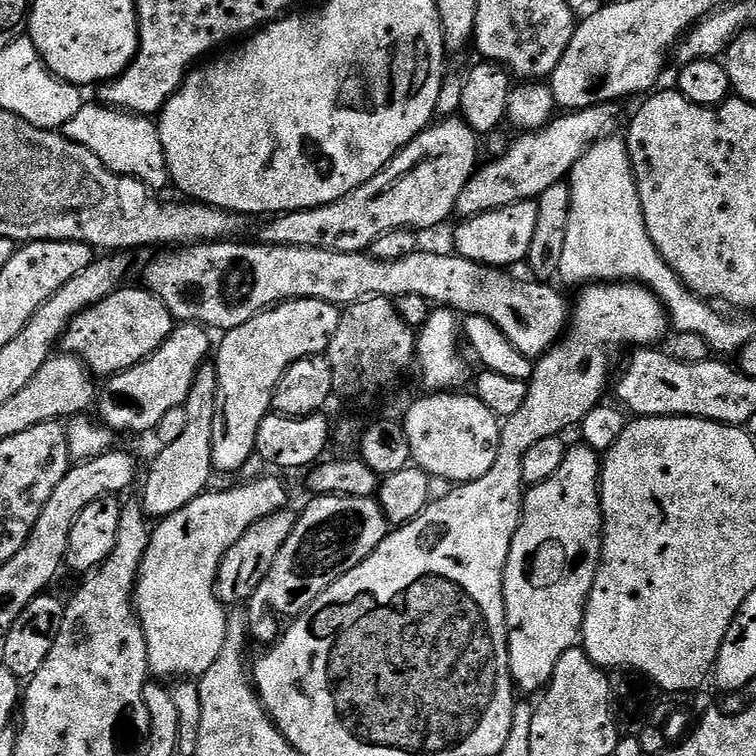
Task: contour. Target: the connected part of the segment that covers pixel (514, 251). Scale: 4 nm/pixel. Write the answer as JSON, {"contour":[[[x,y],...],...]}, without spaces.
{"contour":[[[523,200],[514,206],[469,216],[459,222],[455,255],[475,264],[484,264],[487,268],[508,270],[511,264],[523,265],[528,259],[530,242],[534,242],[534,230],[538,226],[538,203],[535,200]]]}

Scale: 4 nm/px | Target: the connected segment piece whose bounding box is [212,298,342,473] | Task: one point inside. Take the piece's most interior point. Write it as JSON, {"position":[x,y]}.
{"position":[252,357]}

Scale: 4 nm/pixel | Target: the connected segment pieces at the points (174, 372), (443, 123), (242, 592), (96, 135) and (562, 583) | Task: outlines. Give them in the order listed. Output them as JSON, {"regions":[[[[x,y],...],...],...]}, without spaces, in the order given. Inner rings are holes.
{"regions":[[[[177,323],[172,333],[162,342],[162,346],[155,348],[148,358],[141,364],[135,364],[133,368],[127,368],[125,372],[117,372],[115,376],[103,385],[98,396],[99,419],[107,424],[117,434],[128,432],[151,433],[158,426],[158,421],[175,408],[183,408],[186,398],[190,394],[190,386],[194,386],[194,378],[200,367],[209,359],[214,344],[208,341],[209,329],[198,324]]],[[[459,115],[437,119],[419,132],[379,174],[370,178],[370,182],[358,186],[358,190],[346,194],[338,202],[323,204],[320,208],[307,208],[301,212],[286,212],[269,219],[269,224],[258,236],[259,243],[325,248],[335,252],[368,252],[372,243],[390,230],[436,228],[448,215],[456,212],[458,194],[462,194],[462,186],[466,186],[478,167],[482,144],[476,140],[479,140],[477,132]]],[[[291,507],[282,508],[279,512],[254,522],[254,526],[250,526],[250,530],[246,530],[246,534],[242,534],[242,538],[238,538],[238,542],[234,542],[230,550],[226,550],[216,579],[216,596],[221,604],[225,606],[247,605],[254,590],[258,590],[262,578],[270,574],[270,566],[274,566],[274,558],[278,550],[282,550],[286,538],[290,538],[294,530],[298,516],[295,511],[293,513],[292,511]]],[[[85,102],[66,122],[62,129],[64,136],[90,150],[112,172],[119,176],[129,176],[140,180],[150,189],[169,187],[170,177],[166,158],[162,150],[160,129],[155,119],[138,116],[134,112],[122,112],[119,108],[110,108],[99,102]]],[[[576,442],[576,445],[573,443],[569,447],[568,453],[562,458],[562,466],[558,466],[558,470],[554,470],[554,474],[550,474],[550,478],[546,478],[546,482],[533,484],[524,493],[524,511],[520,514],[520,525],[514,534],[514,542],[510,546],[510,554],[504,571],[504,609],[508,623],[508,657],[510,658],[513,685],[521,693],[536,691],[539,693],[551,680],[554,666],[558,666],[558,658],[562,658],[562,654],[566,654],[566,650],[577,647],[584,631],[584,608],[588,605],[588,595],[594,586],[594,578],[600,568],[600,555],[604,549],[604,515],[600,512],[601,463],[601,457],[594,449],[586,447],[582,442]]]]}

